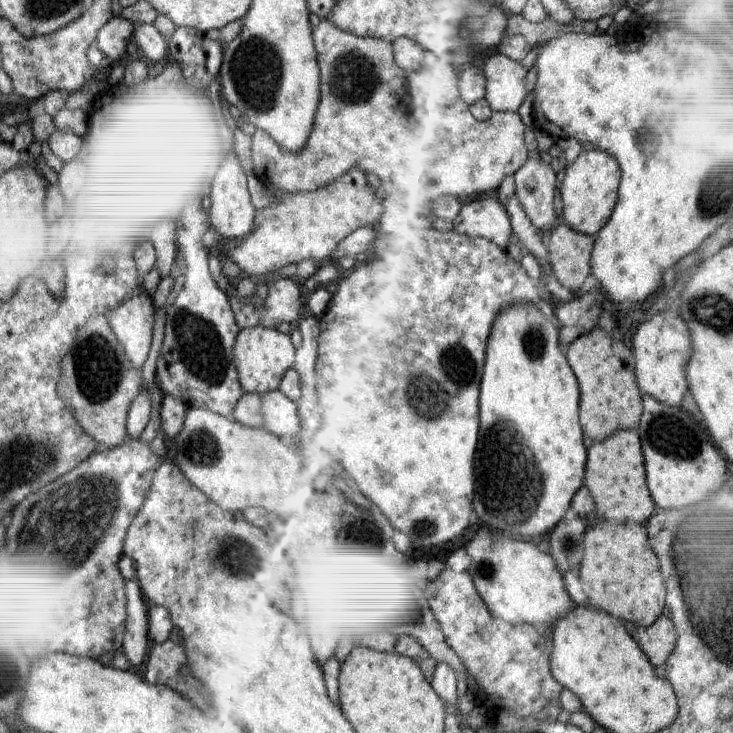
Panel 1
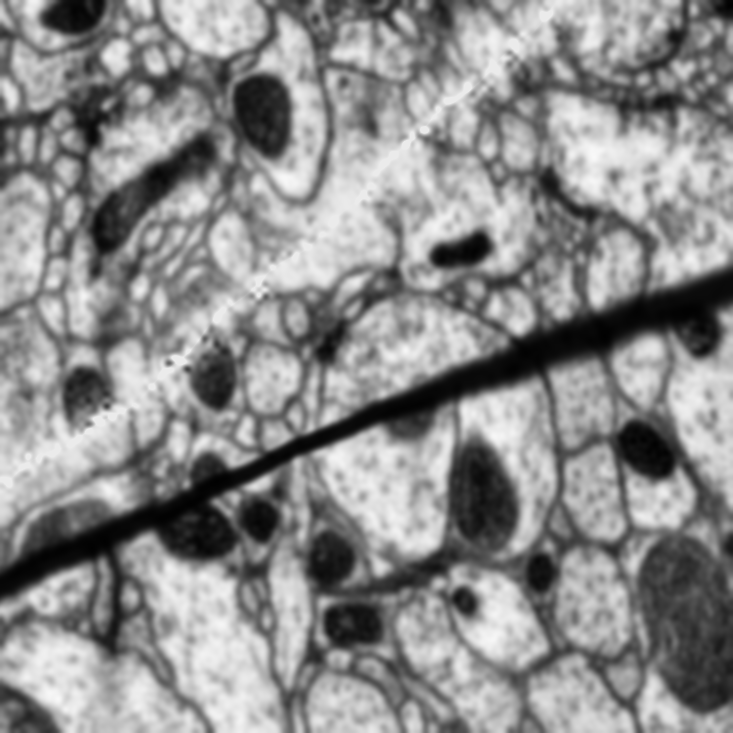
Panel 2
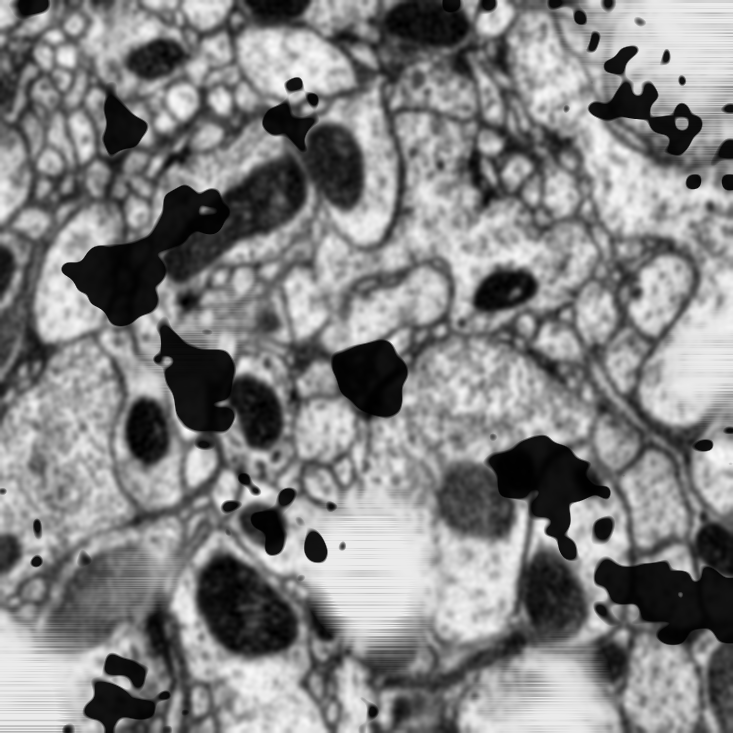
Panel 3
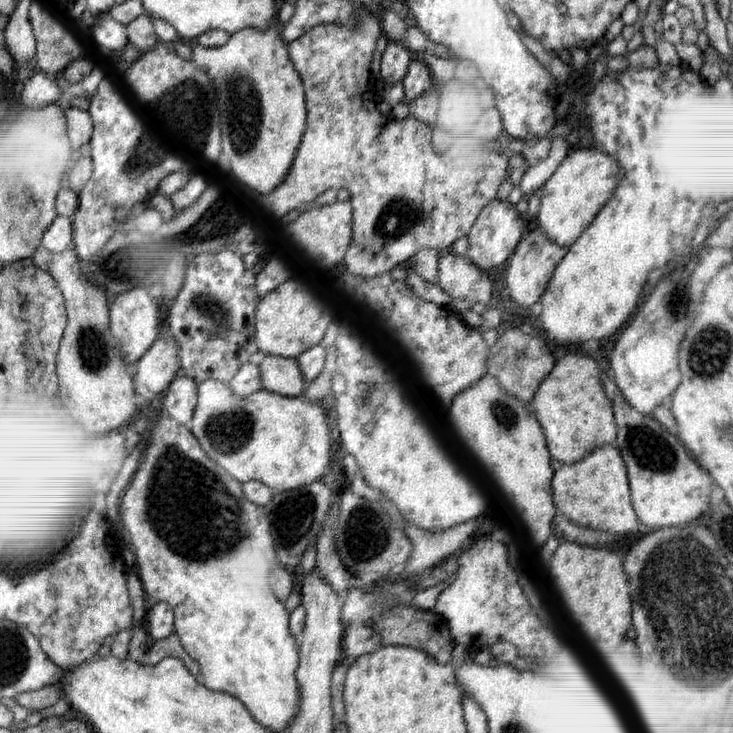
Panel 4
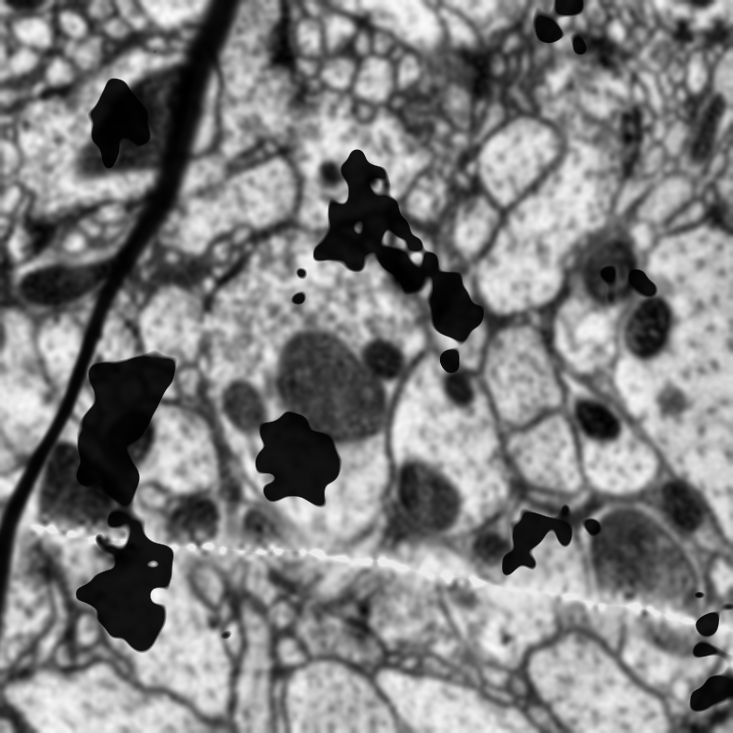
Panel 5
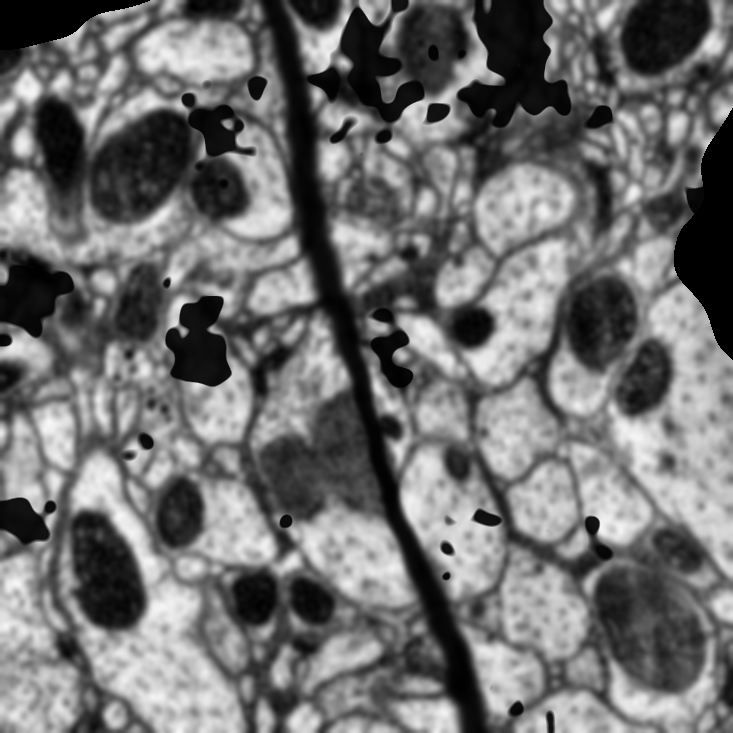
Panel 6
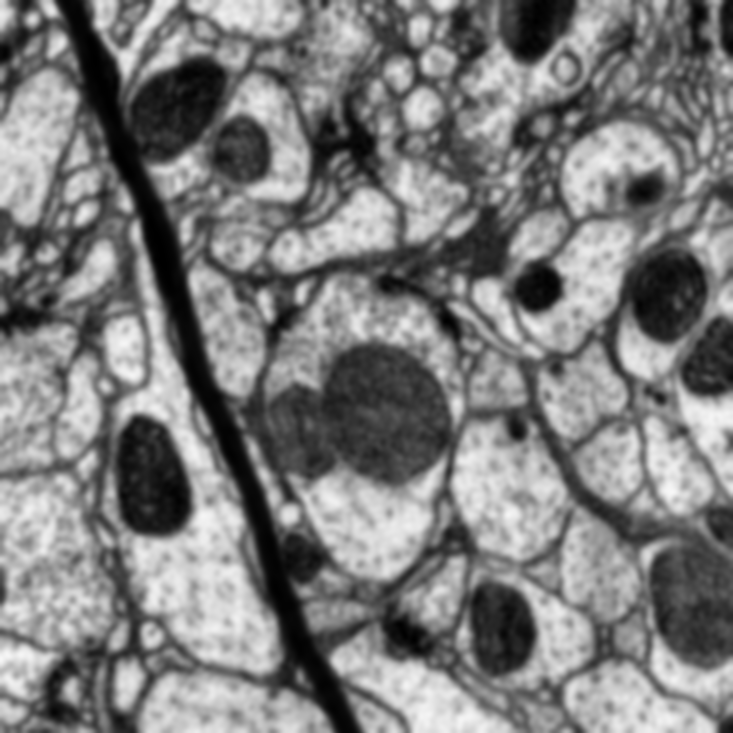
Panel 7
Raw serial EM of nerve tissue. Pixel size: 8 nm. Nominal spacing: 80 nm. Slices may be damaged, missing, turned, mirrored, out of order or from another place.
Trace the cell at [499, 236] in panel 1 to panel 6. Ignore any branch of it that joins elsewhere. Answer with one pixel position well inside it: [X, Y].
[421, 333]

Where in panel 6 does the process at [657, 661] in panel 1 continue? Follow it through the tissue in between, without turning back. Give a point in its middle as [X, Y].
[586, 671]

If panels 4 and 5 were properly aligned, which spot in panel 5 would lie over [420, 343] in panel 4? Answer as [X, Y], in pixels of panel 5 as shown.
[376, 295]

